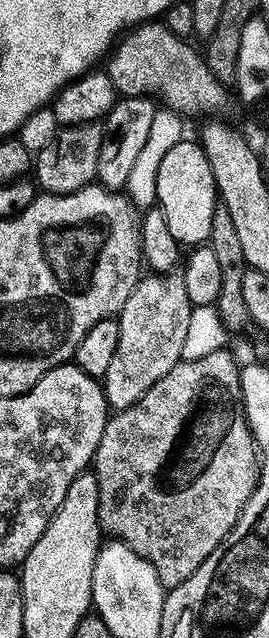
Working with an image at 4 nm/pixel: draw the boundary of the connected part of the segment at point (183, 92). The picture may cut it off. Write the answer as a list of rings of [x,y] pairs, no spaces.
[[[159,20],[140,22],[118,39],[108,57],[107,73],[113,80],[116,93],[125,98],[163,98],[166,109],[188,119],[202,114],[219,116],[227,106],[228,87],[213,76],[206,57],[191,47],[190,41],[173,36],[169,28]]]

